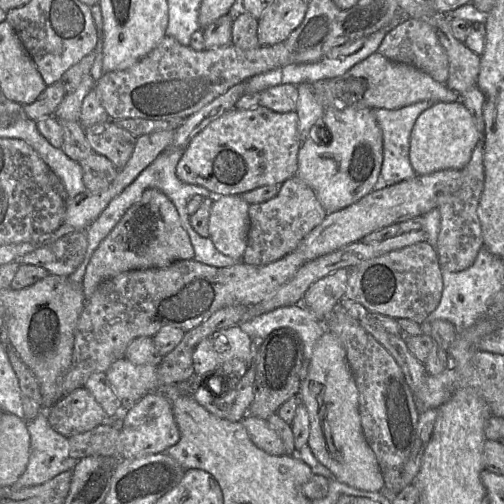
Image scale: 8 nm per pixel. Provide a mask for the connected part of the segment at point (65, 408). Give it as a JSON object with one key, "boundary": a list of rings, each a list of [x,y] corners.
{"boundary":[[[85,387],[61,397],[46,411],[46,416],[50,425],[66,437],[89,431],[108,419],[102,406]]]}

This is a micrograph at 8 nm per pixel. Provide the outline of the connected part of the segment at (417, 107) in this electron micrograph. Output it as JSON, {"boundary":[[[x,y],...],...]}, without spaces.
{"boundary":[[[421,101],[399,109],[372,108],[383,134],[381,184],[392,185],[414,178],[410,159],[410,135],[419,115],[434,102]]]}

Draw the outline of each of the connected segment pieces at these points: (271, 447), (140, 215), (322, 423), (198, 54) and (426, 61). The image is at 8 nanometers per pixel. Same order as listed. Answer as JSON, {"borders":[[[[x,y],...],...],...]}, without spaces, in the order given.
{"borders":[[[[246,414],[241,423],[252,442],[271,455],[285,455],[283,442],[267,420]]],[[[146,189],[93,252],[81,283],[85,300],[92,296],[104,280],[119,273],[163,268],[193,257],[194,248],[174,204],[161,191]]],[[[328,329],[314,346],[298,396],[309,415],[307,445],[315,458],[332,472],[334,479],[360,490],[379,492],[384,487],[384,479],[375,453],[363,434],[356,382],[341,341]]],[[[166,35],[145,57],[128,69],[105,72],[96,82],[97,98],[111,120],[140,118],[148,120],[186,119],[199,111],[232,86],[250,77],[288,65],[288,53],[284,42],[255,49],[241,49],[233,43],[215,49],[193,50]]],[[[406,19],[383,38],[378,52],[389,60],[411,65],[427,73],[436,82],[446,83],[449,78],[449,65],[446,52],[440,44],[434,28],[420,19]]]]}

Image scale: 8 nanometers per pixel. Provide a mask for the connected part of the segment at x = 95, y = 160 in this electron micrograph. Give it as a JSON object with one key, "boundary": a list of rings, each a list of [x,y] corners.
{"boundary":[[[92,152],[80,163],[83,183],[87,191],[99,193],[105,190],[115,179],[118,169],[106,157]]]}

